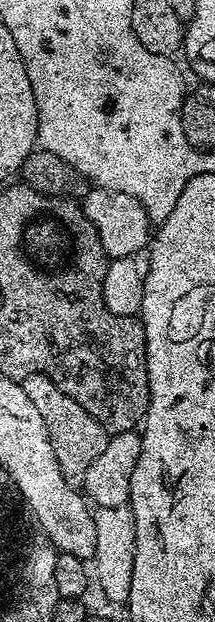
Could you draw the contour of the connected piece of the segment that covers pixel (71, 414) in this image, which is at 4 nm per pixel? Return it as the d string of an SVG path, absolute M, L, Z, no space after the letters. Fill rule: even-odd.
M29 375L20 380L20 384L47 425L51 446L55 449L56 460L67 485L80 488L85 482L85 474L91 467L91 461L95 461L95 457L99 457L99 453L107 449L111 438L109 432L103 429L103 425L99 425L99 421L95 421L95 417L91 417L91 413L87 413L87 409L83 409L83 405L79 405L79 401L67 397L67 393L63 393L63 389L59 389L45 375Z

